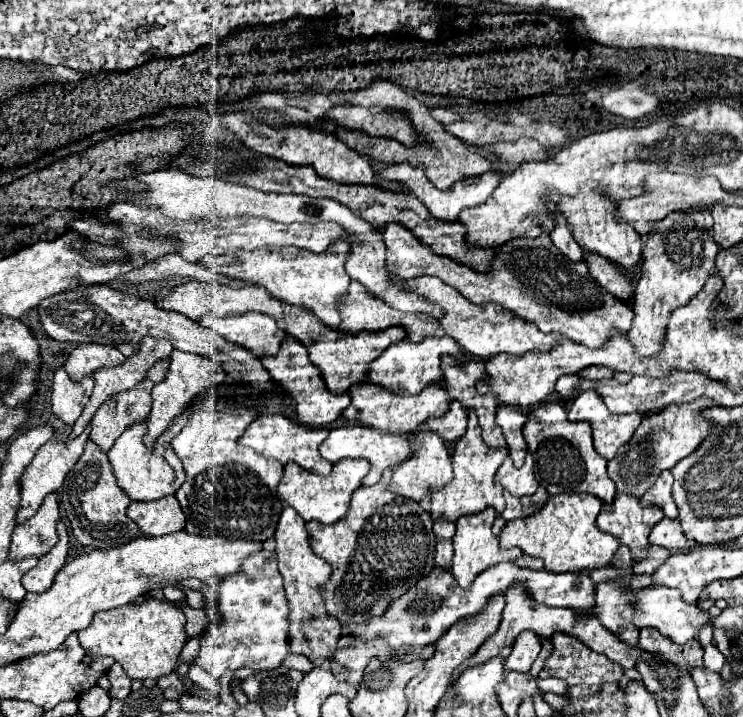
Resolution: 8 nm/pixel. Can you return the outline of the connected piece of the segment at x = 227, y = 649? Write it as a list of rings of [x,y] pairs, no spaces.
[[[273,550],[253,552],[253,556],[243,560],[243,568],[239,568],[235,576],[225,576],[221,580],[217,630],[203,636],[201,652],[193,662],[201,664],[215,678],[227,668],[237,670],[249,666],[255,672],[277,668],[291,654],[287,652],[287,630],[289,608],[283,592],[283,576],[277,568],[277,556]]]

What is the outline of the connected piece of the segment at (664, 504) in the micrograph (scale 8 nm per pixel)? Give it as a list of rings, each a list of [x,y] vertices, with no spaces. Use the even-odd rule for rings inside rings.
[[[663,470],[661,476],[657,478],[657,482],[641,496],[643,504],[655,504],[659,508],[663,508],[667,518],[677,518],[677,506],[673,502],[673,494],[671,494],[671,484],[673,484],[673,476],[669,470]]]

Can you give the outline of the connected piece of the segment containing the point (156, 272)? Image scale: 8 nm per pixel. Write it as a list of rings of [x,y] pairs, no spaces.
[[[179,254],[161,256],[157,262],[145,264],[143,268],[137,268],[137,270],[117,278],[117,282],[139,284],[139,282],[147,282],[147,280],[167,280],[167,278],[173,278],[173,276],[191,278],[191,280],[217,280],[217,282],[229,284],[233,288],[245,286],[245,282],[241,282],[241,280],[233,280],[233,278],[227,278],[227,276],[221,276],[217,272],[211,272],[211,270],[203,268],[203,264],[187,262]]]

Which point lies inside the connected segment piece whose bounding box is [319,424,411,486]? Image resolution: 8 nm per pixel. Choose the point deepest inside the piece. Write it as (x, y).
(383, 450)

